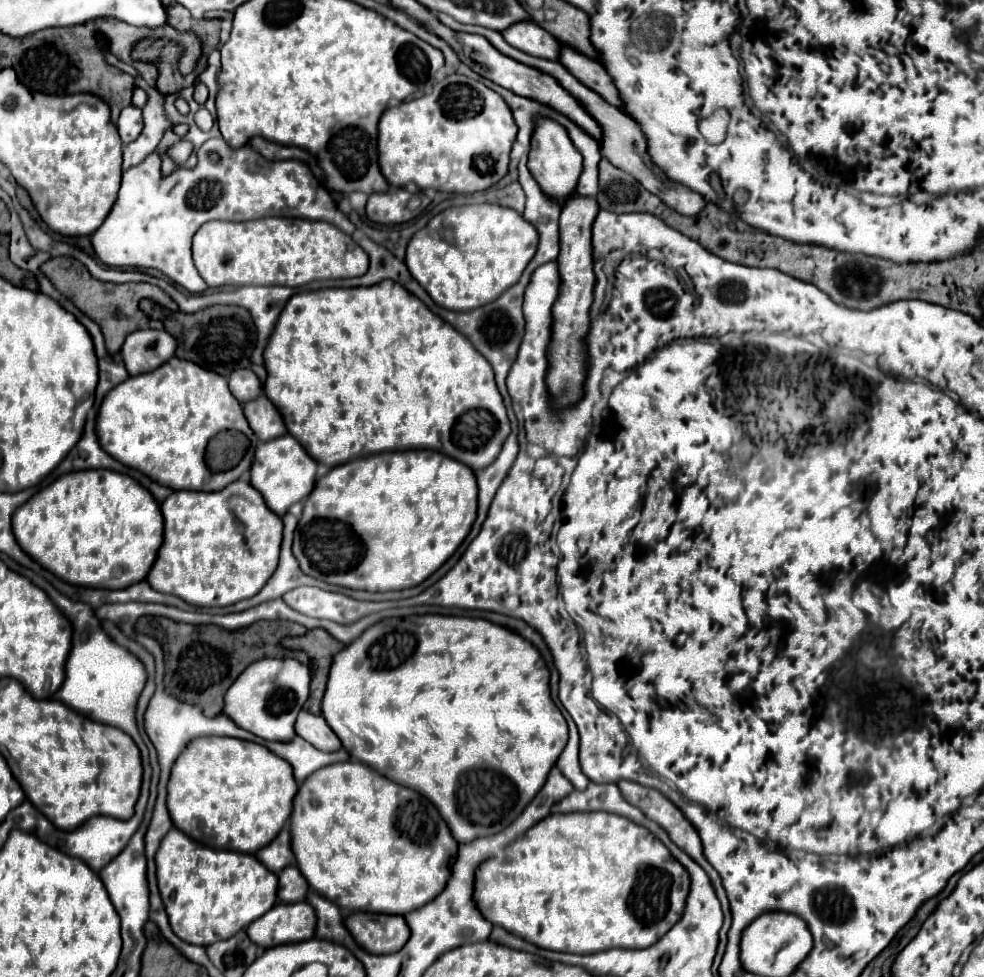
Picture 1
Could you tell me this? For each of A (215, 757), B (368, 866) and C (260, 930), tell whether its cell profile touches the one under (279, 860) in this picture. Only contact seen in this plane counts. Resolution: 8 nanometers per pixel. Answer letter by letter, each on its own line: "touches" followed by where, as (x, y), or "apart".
A: touches (272, 840)
B: touches (291, 843)
C: apart

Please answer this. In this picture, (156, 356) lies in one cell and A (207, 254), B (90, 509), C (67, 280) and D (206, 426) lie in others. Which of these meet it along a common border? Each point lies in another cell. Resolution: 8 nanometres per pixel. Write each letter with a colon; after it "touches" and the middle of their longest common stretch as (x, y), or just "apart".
A: apart
B: apart
C: touches (138, 330)
D: touches (154, 368)

